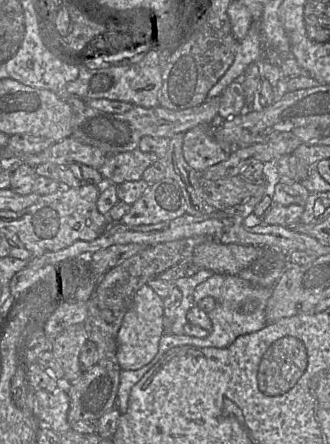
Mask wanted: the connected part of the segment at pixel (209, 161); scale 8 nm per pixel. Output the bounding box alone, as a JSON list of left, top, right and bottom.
[183,124,235,172]

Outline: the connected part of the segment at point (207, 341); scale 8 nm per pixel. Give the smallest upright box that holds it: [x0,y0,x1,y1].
[152,274,273,364]

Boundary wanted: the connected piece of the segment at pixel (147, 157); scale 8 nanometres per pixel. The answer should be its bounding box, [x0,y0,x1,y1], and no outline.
[99,148,158,185]

